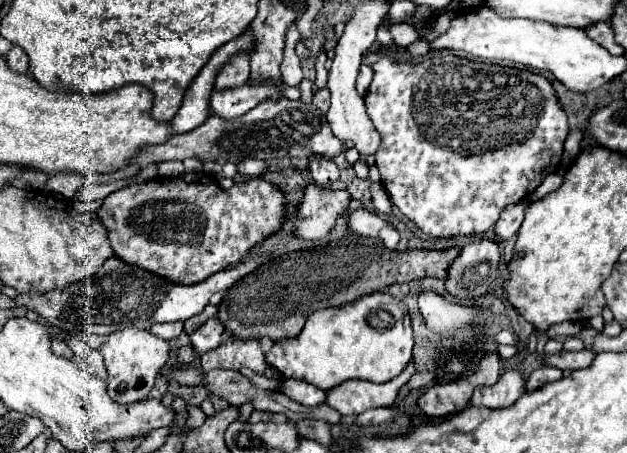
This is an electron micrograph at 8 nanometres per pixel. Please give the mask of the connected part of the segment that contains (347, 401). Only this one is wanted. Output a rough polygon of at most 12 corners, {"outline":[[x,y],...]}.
{"outline":[[415,362],[391,382],[343,382],[327,390],[341,416],[391,406]]}

